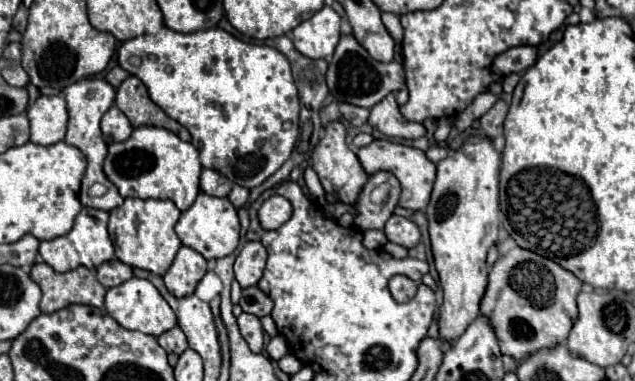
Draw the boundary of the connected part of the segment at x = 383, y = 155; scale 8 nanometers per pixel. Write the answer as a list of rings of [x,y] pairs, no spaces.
[[[373,140],[369,146],[359,148],[357,158],[369,176],[377,174],[379,170],[387,170],[387,172],[395,174],[395,178],[401,184],[401,198],[399,198],[401,208],[411,208],[411,210],[427,208],[427,202],[431,200],[433,182],[435,182],[435,164],[425,156],[425,152],[421,152],[419,148],[413,148],[413,146],[399,144],[399,142]]]

